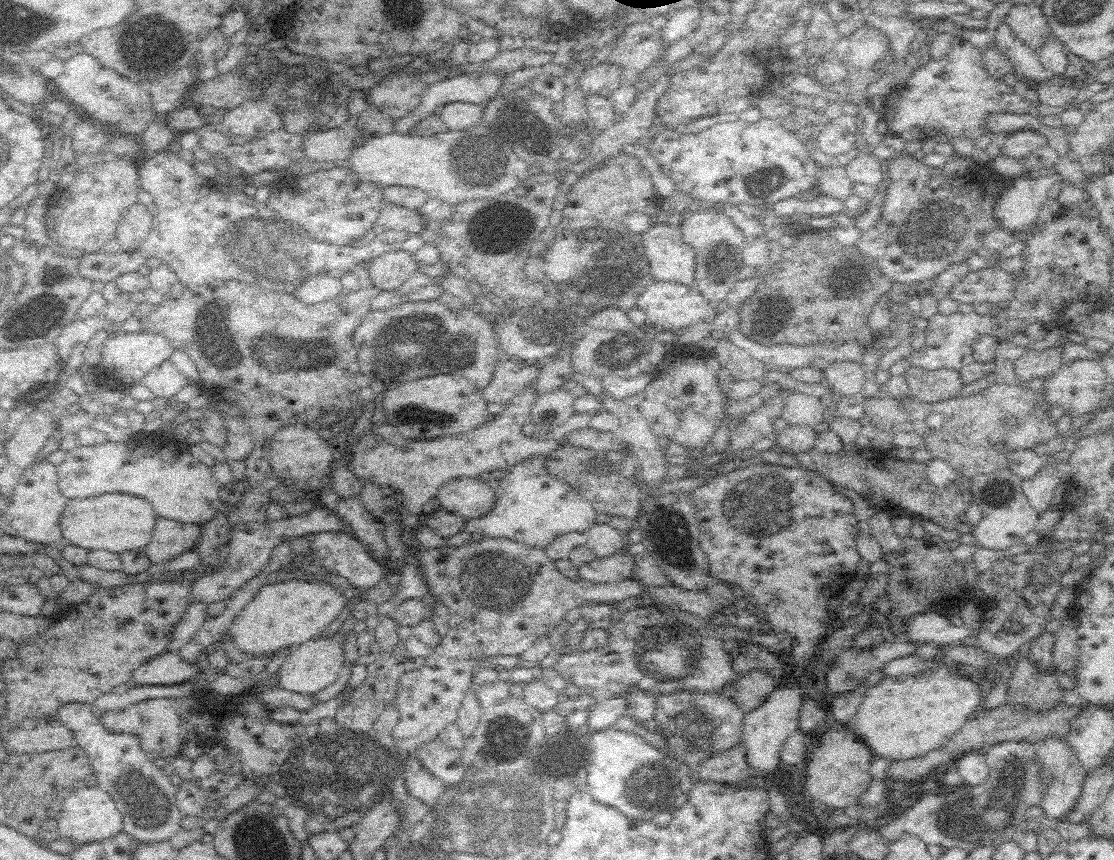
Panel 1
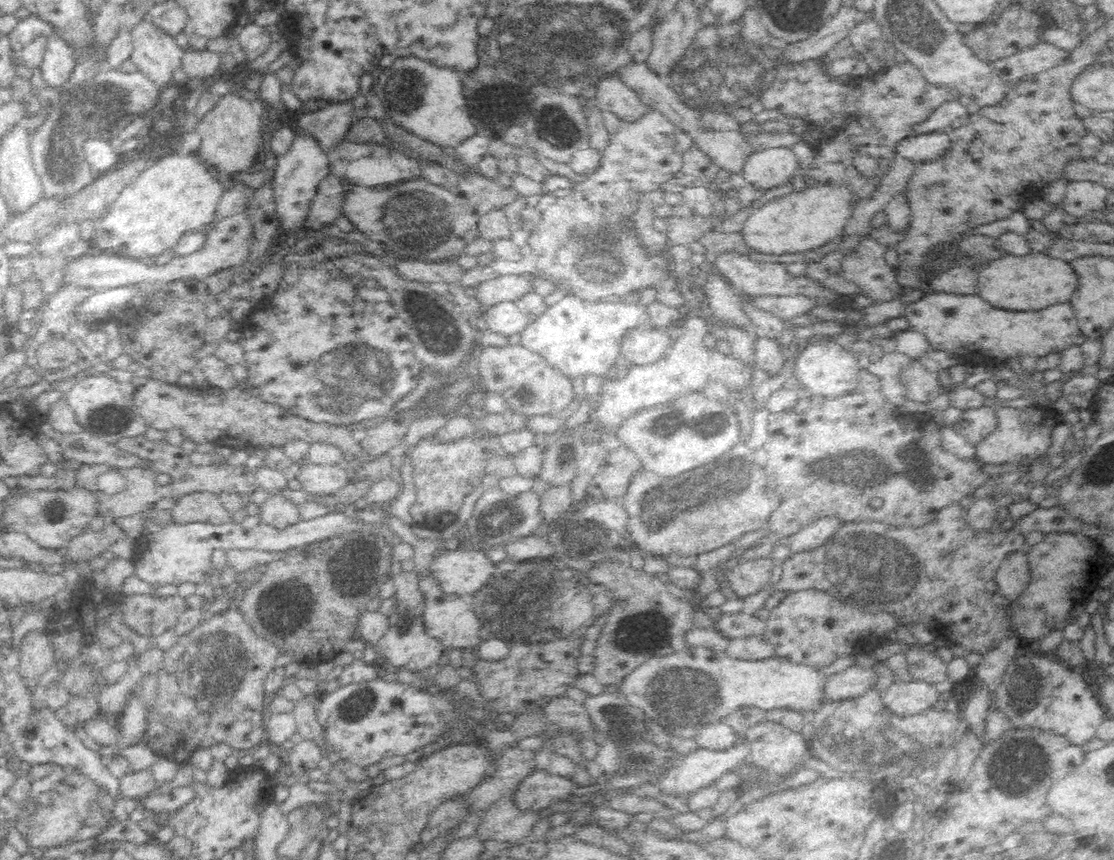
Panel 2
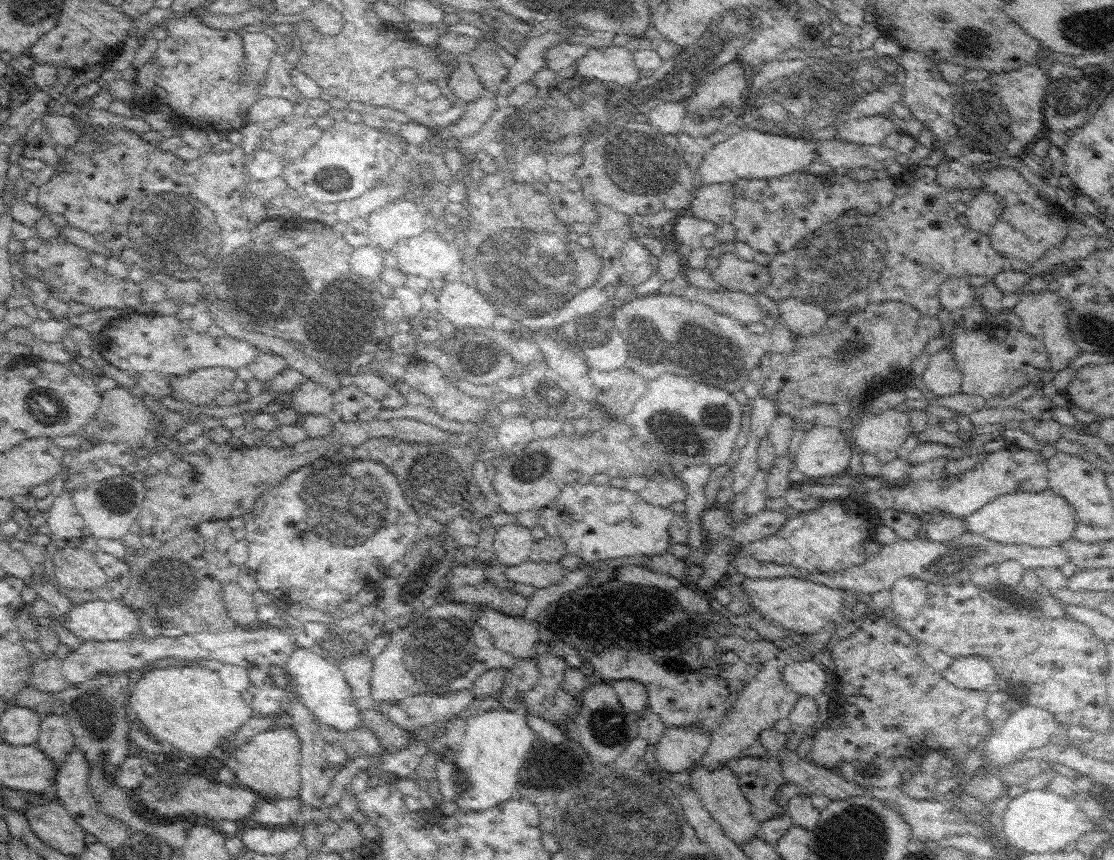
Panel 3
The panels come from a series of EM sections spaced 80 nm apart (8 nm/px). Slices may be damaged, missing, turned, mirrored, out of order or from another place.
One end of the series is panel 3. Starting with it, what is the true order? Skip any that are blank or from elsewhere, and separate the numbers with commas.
3, 2, 1

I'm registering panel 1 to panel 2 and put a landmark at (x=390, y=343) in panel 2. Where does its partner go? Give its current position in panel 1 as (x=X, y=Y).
(x=722, y=534)

